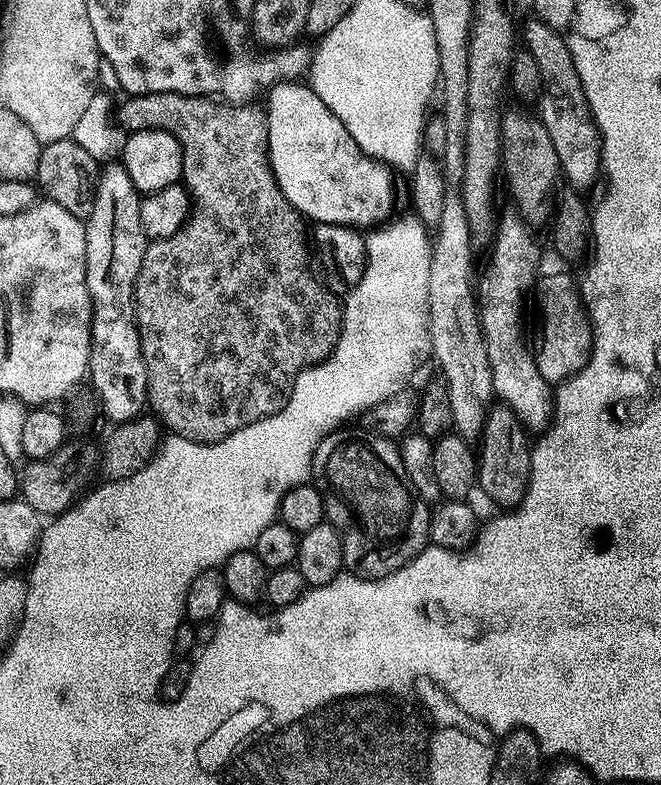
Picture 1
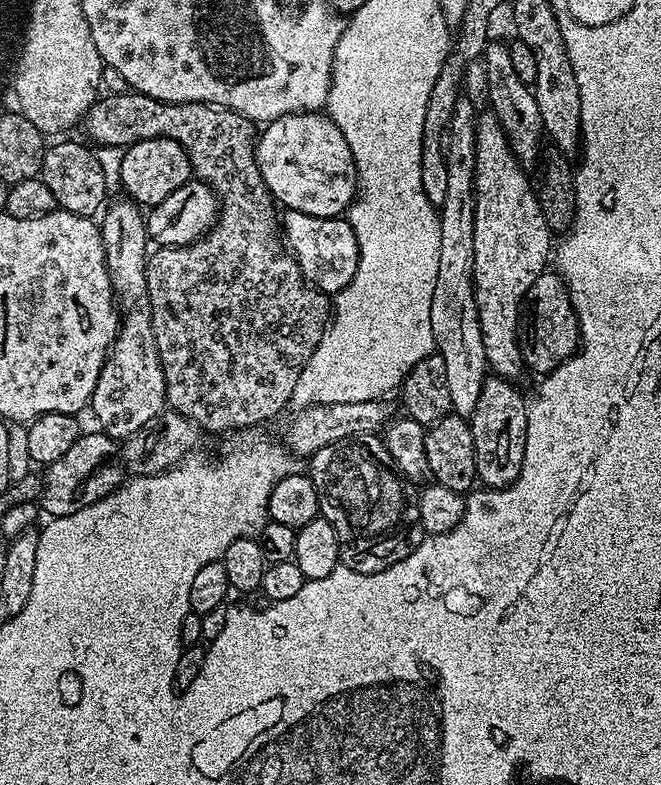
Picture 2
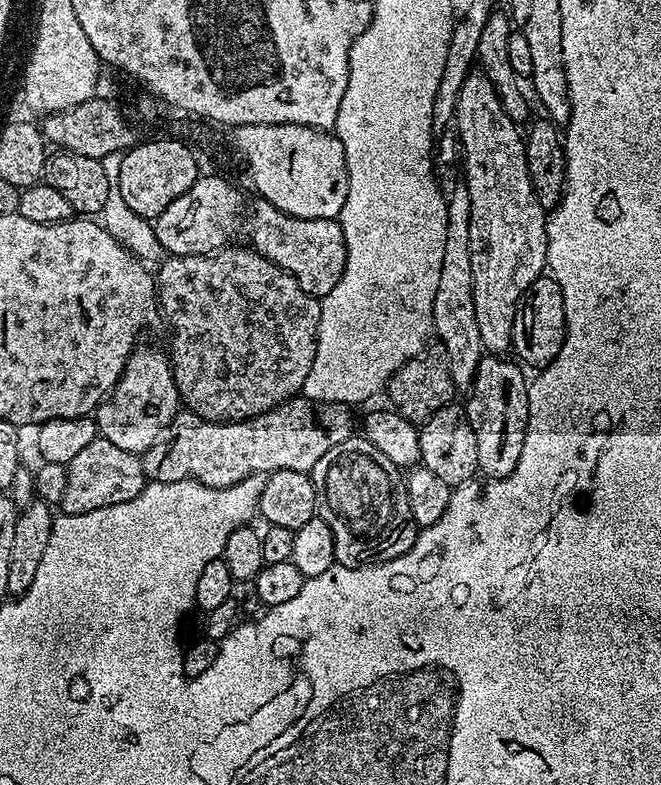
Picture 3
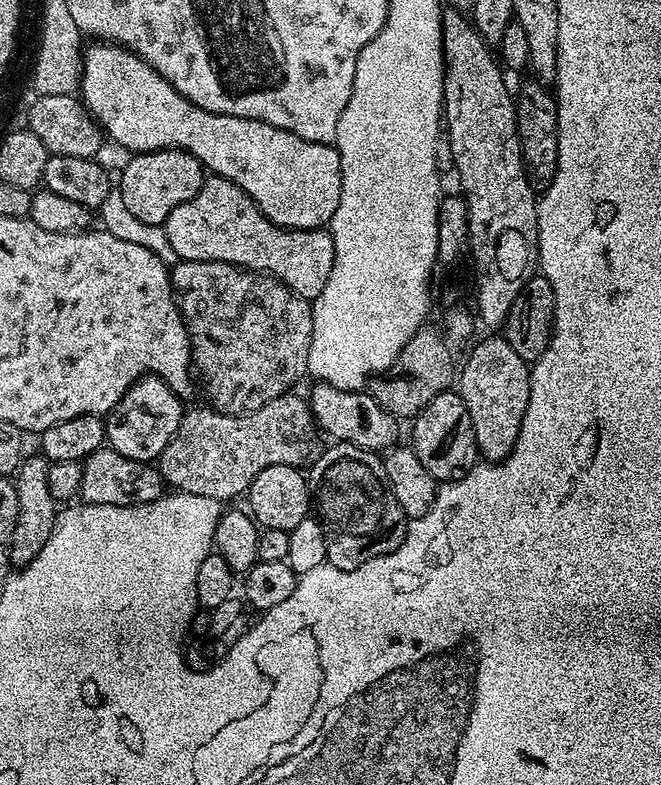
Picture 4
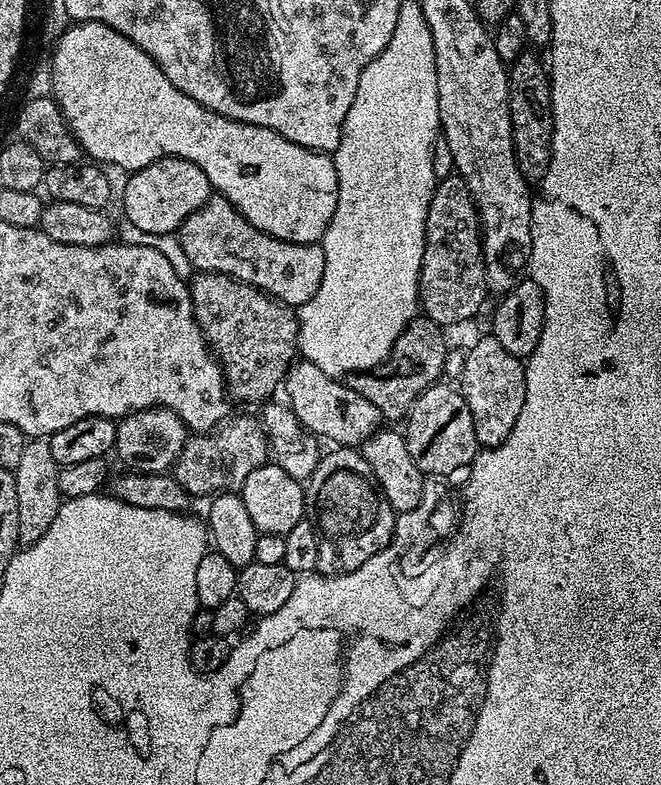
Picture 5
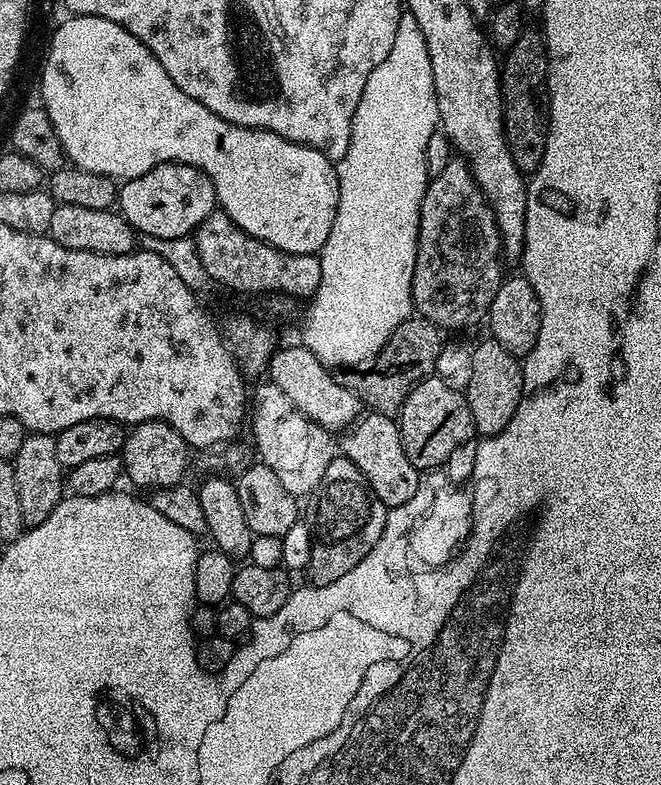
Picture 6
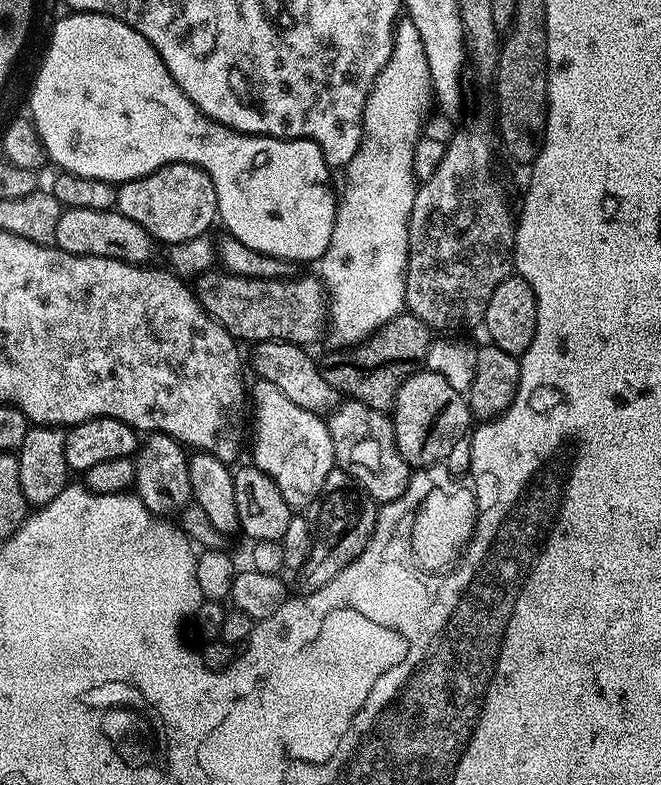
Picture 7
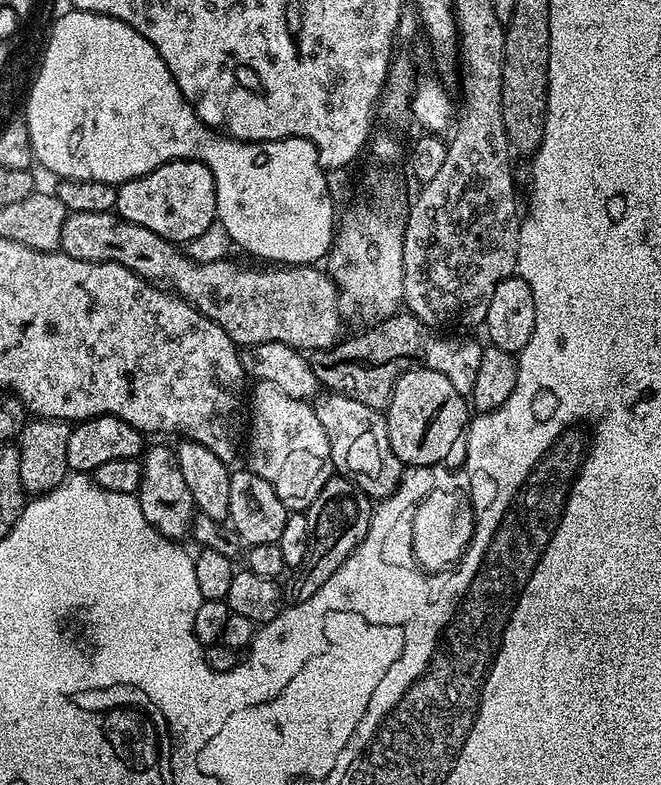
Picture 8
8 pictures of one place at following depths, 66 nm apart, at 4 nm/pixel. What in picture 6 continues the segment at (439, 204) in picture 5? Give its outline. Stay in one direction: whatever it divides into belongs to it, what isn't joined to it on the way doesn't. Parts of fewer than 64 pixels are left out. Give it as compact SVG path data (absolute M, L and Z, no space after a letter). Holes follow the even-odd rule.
M455 158L440 168L440 173L433 175L428 181L428 189L422 198L420 207L420 229L416 243L416 265L412 276L412 303L415 311L434 322L441 330L447 328L472 328L483 321L490 310L490 302L494 302L494 294L498 294L498 286L502 279L500 260L500 231L491 206L484 199L484 194L474 178L472 169L463 159Z

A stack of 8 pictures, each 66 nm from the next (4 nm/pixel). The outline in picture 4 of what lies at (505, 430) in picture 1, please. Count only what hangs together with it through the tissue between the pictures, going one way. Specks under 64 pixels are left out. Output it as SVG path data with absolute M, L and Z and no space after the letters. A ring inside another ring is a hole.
M488 334L485 340L480 340L472 348L472 353L464 360L464 365L458 368L458 391L466 410L470 410L470 418L474 422L474 438L479 455L488 462L499 462L512 453L518 442L518 434L522 426L522 418L526 414L526 406L530 402L530 371L529 361L518 358L514 346L505 340L503 335Z

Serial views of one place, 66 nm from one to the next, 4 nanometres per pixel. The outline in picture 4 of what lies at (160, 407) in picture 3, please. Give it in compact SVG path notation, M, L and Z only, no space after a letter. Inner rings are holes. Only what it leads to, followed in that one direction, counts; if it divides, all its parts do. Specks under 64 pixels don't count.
M151 374L141 376L103 417L107 447L132 460L159 461L184 417L186 408L180 404L183 404L181 397L170 390L167 382Z

